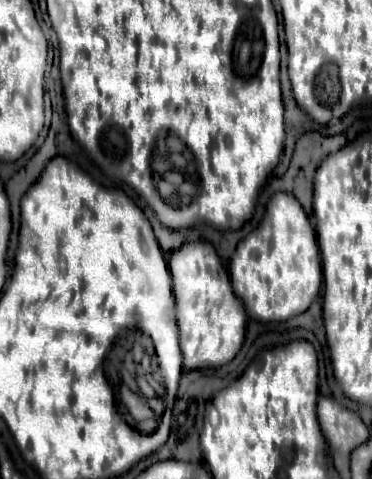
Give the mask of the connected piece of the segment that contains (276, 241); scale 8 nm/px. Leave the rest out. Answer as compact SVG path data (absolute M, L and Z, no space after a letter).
M279 192L271 198L261 224L239 242L229 270L235 296L259 322L285 322L311 306L323 280L319 246L307 214L291 194Z

